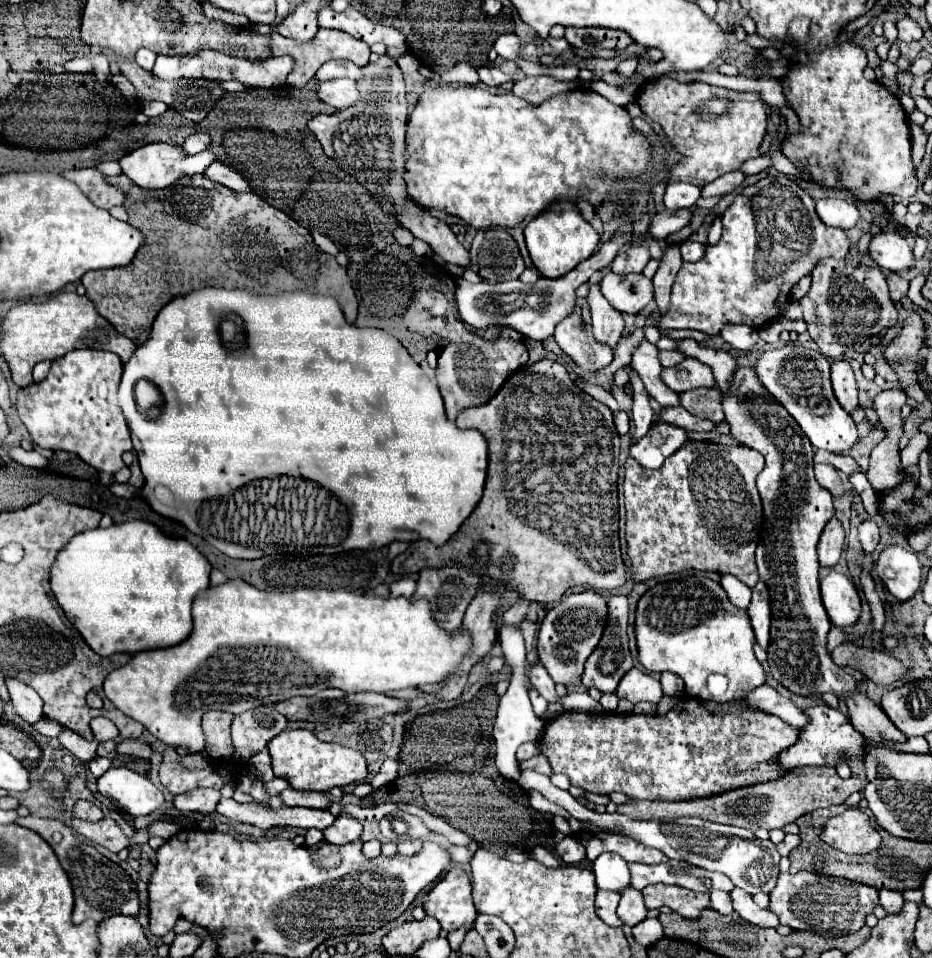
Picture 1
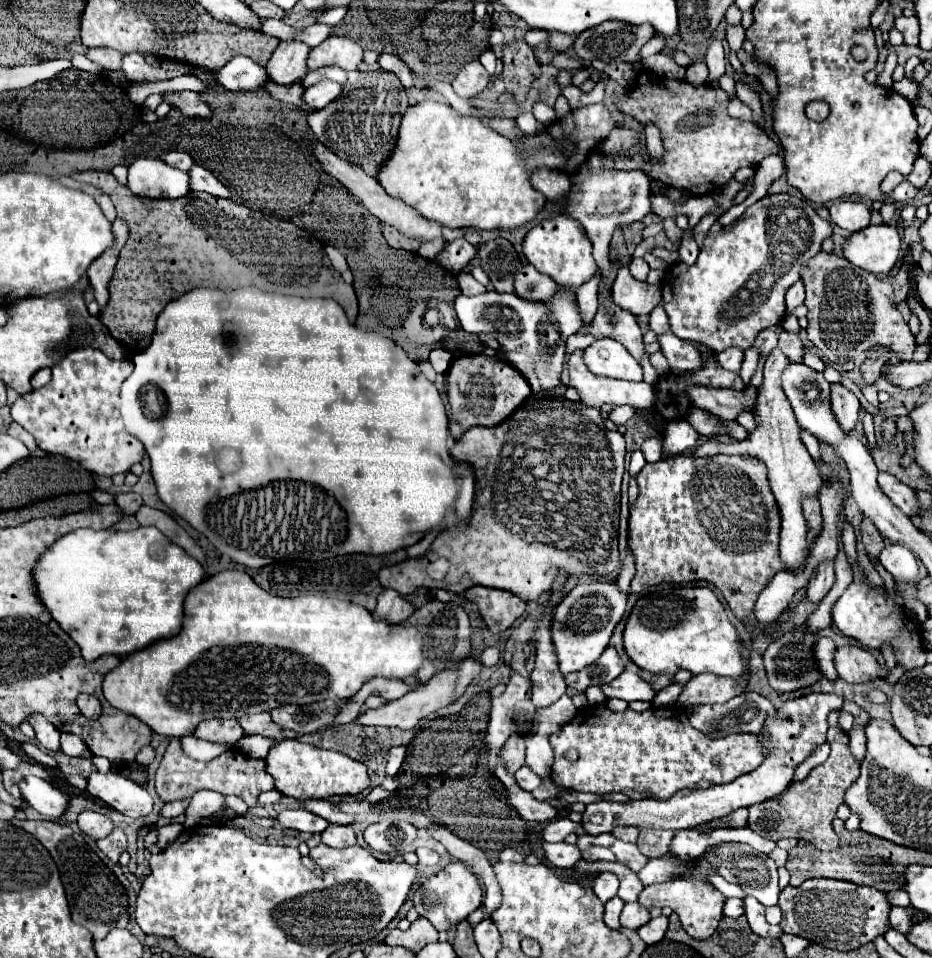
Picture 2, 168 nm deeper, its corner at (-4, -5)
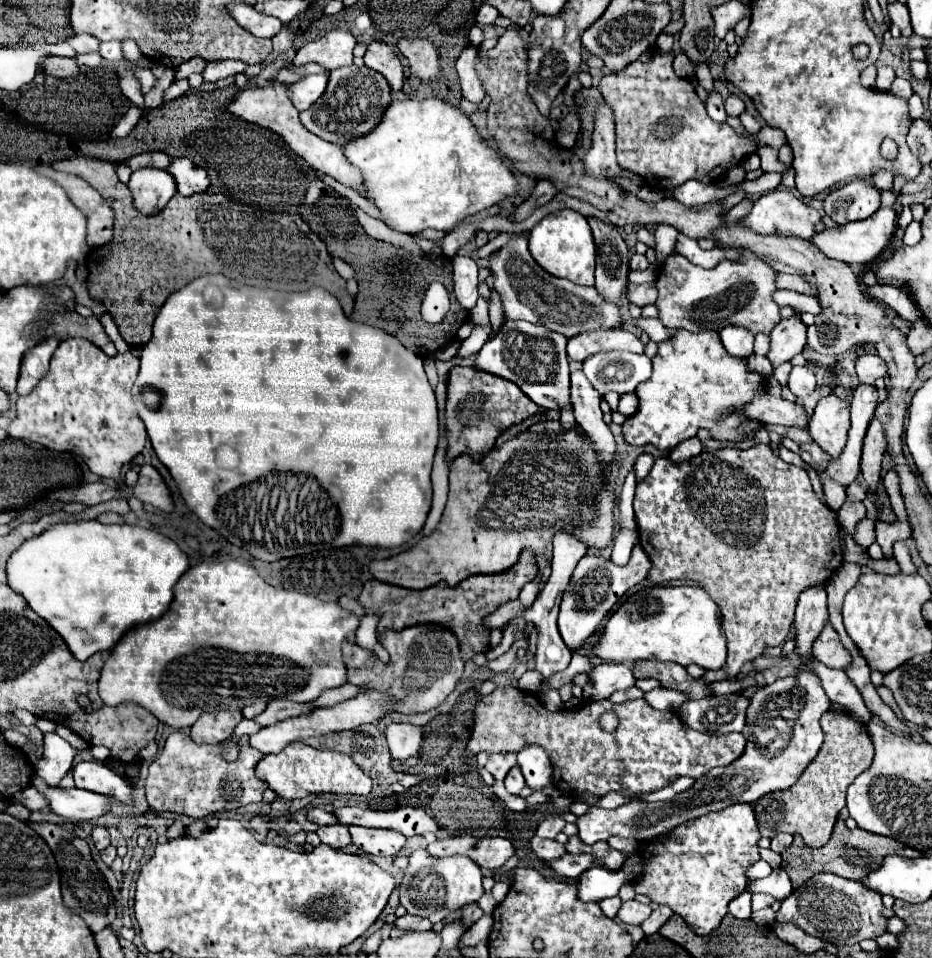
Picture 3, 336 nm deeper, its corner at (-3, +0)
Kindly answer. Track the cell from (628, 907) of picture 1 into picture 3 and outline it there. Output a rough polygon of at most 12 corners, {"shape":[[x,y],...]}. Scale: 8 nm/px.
{"shape":[[635,899],[623,903],[619,921],[627,925],[641,925],[651,907]]}

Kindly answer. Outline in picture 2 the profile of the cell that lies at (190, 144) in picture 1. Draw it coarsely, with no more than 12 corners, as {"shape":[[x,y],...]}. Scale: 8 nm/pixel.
{"shape":[[164,152],[158,158],[182,172],[194,164],[188,152]]}

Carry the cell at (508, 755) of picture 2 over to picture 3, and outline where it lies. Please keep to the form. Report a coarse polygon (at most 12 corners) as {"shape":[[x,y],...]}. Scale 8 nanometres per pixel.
{"shape":[[517,753],[489,757],[487,771],[495,779],[505,779],[517,765]]}

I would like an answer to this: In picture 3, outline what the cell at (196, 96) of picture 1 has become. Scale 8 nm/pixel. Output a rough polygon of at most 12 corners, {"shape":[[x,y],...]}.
{"shape":[[73,35],[67,39],[77,53],[99,51],[93,35]]}

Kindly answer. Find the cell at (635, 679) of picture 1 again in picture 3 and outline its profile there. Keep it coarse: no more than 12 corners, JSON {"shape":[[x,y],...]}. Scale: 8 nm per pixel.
{"shape":[[601,663],[593,669],[585,699],[607,699],[635,687],[629,665]]}

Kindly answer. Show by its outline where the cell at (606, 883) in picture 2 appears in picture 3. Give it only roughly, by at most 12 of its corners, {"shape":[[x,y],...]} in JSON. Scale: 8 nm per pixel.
{"shape":[[591,867],[577,881],[579,899],[615,897],[625,875]]}

